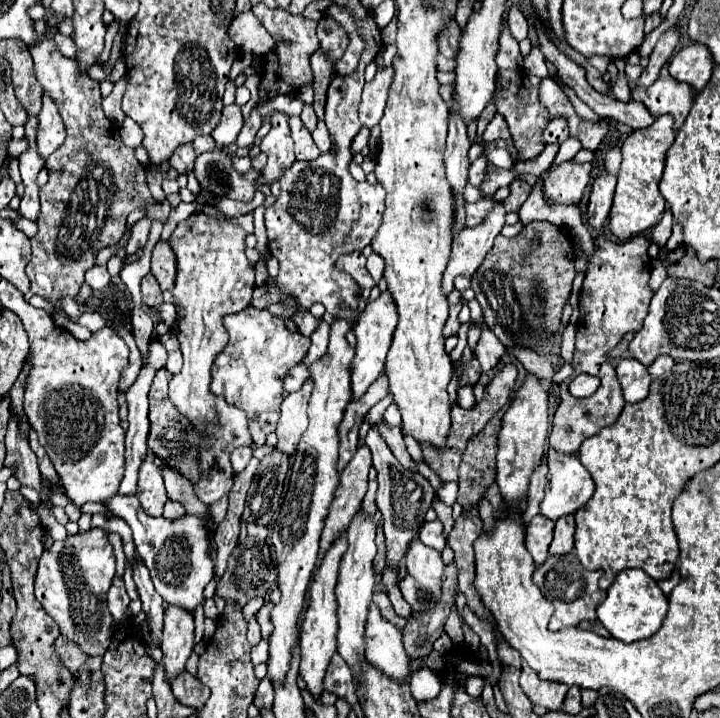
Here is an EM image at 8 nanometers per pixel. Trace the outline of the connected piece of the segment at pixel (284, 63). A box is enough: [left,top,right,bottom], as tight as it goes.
[251,3,319,101]

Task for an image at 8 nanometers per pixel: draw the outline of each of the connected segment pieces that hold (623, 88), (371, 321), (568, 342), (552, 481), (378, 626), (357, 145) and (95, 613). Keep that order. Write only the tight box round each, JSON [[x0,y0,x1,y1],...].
[[611,71,629,101],[351,291,397,399],[561,325,575,361],[539,447,595,521],[365,603,409,681],[351,127,369,155],[35,529,115,655]]

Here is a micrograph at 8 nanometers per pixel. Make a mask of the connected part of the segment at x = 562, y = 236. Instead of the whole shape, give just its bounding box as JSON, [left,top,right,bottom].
[471,221,575,349]

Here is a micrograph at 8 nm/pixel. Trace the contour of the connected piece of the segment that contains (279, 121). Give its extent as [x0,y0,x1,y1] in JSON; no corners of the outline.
[259,111,295,185]

